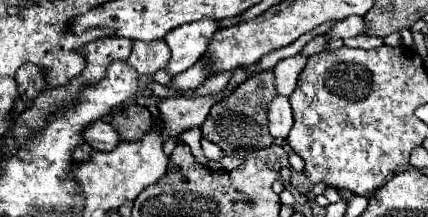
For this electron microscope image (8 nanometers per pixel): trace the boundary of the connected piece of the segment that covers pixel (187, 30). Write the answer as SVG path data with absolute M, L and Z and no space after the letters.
M201 19L199 23L183 25L179 31L171 31L171 35L165 39L171 49L171 59L165 65L165 71L175 77L197 63L217 29L219 23L215 23L215 19Z

